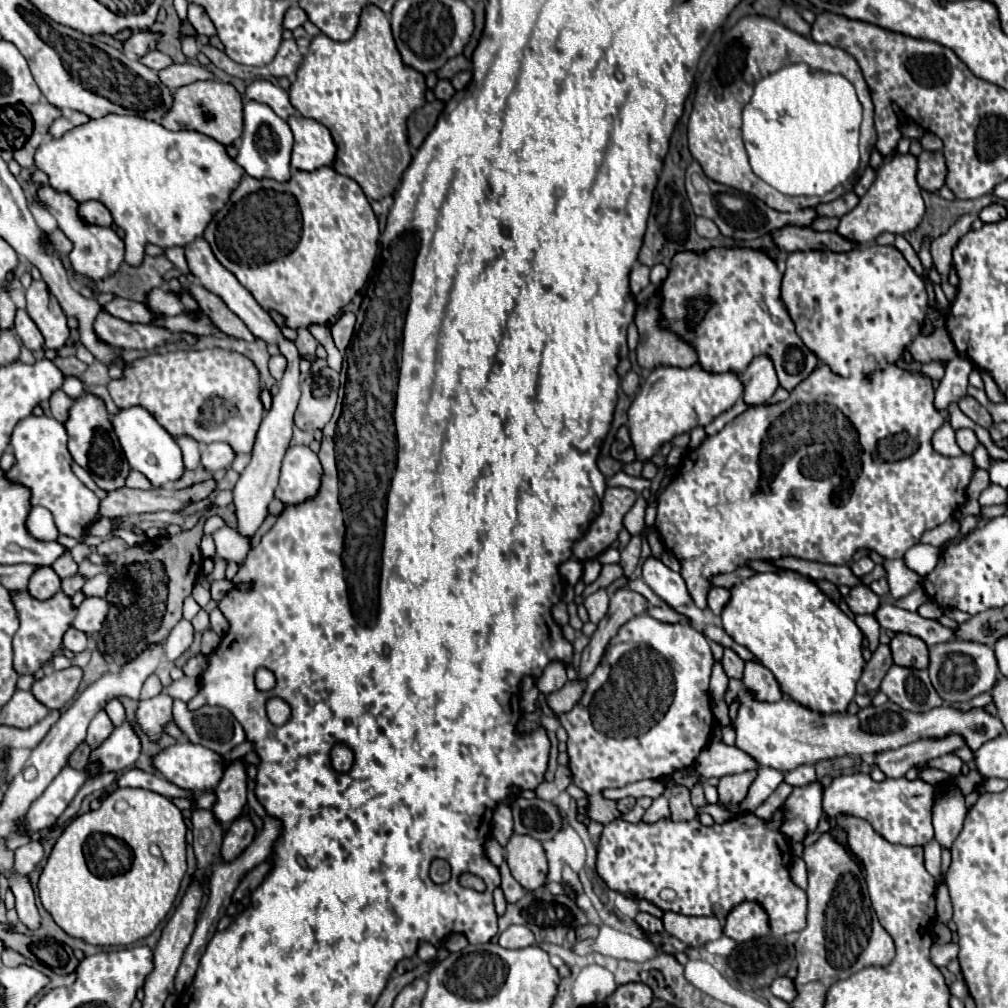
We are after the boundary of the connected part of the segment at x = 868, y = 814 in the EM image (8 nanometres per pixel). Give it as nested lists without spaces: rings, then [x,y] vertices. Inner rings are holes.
[[[969,770],[967,774],[951,776],[949,782],[943,782],[941,786],[933,786],[929,782],[921,782],[921,778],[907,780],[907,778],[887,778],[883,782],[875,782],[869,774],[857,772],[857,774],[841,774],[833,778],[831,786],[823,792],[823,810],[828,818],[822,817],[815,831],[805,837],[803,844],[813,844],[822,834],[829,832],[830,820],[837,814],[847,812],[851,816],[865,818],[877,834],[881,834],[891,844],[903,844],[903,846],[923,846],[931,842],[933,826],[931,826],[931,810],[935,798],[945,790],[945,786],[955,786],[961,790],[963,796],[975,792],[983,784],[983,776],[979,770]]]

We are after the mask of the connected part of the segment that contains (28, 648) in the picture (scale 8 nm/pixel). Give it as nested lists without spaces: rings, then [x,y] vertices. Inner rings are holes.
[[[29,590],[23,592],[11,592],[11,600],[19,612],[19,628],[13,636],[13,652],[15,662],[13,668],[17,674],[35,674],[47,660],[53,658],[55,650],[63,644],[63,634],[73,624],[73,618],[77,614],[77,608],[73,606],[71,598],[67,594],[53,594],[53,598],[37,600],[29,594]]]

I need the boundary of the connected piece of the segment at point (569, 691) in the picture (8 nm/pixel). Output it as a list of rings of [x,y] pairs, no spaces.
[[[573,680],[573,682],[567,682],[561,690],[549,694],[547,704],[555,714],[565,714],[581,700],[581,694],[583,694],[583,686],[577,680]]]

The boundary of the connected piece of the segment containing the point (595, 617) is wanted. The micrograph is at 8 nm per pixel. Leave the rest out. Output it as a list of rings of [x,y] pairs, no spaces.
[[[601,588],[601,590],[597,590],[595,594],[587,596],[583,604],[585,604],[587,612],[589,612],[589,620],[591,620],[593,624],[597,624],[597,622],[607,614],[607,608],[609,608],[609,596],[607,596],[607,592]]]

